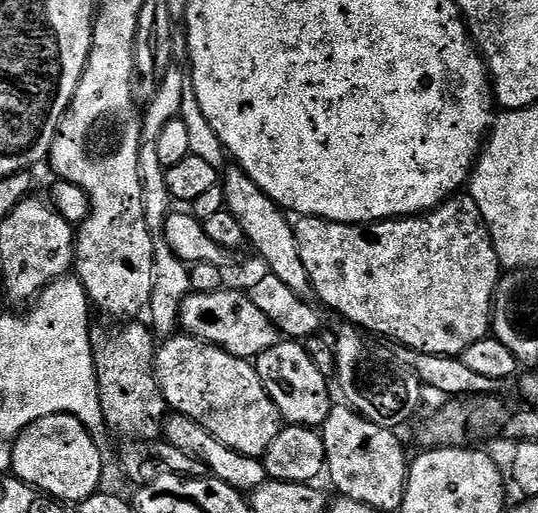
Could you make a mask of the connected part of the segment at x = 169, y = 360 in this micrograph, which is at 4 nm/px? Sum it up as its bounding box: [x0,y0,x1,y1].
[155,332,283,458]

